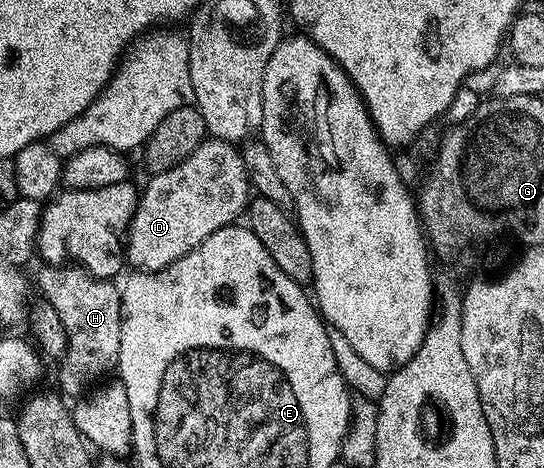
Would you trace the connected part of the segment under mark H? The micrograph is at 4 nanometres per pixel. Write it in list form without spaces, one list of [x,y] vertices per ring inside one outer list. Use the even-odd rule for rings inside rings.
[[[45,265],[38,274],[41,292],[67,332],[67,353],[60,361],[59,391],[78,398],[94,383],[111,375],[120,362],[121,300],[113,281],[98,279],[78,266]],[[112,371],[112,373],[110,373]],[[68,395],[68,396],[67,396]]]

